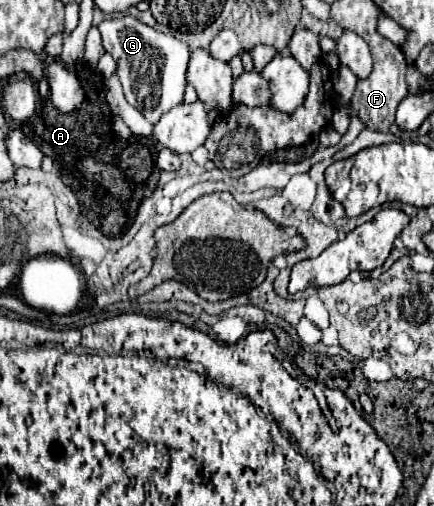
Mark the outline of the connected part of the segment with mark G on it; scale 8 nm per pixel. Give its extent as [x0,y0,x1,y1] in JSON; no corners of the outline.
[97,16,191,124]

